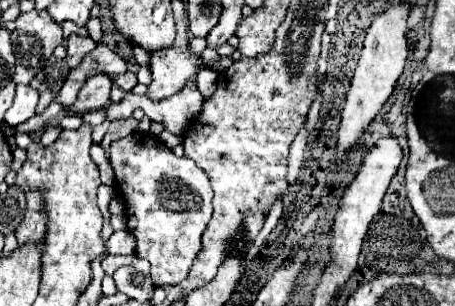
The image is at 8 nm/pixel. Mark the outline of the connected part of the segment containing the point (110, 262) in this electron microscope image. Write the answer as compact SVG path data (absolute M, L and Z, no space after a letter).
M131 255L131 257L105 257L105 259L101 261L101 265L103 265L103 271L105 271L107 275L113 275L119 267L129 265L131 261L133 261L133 255Z

